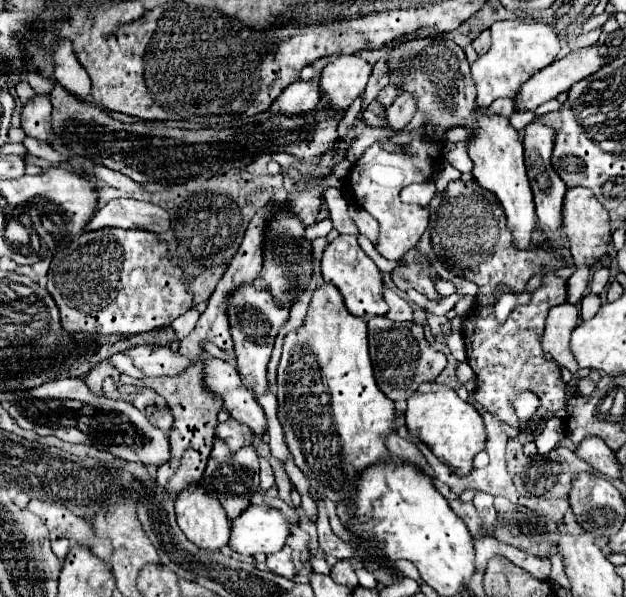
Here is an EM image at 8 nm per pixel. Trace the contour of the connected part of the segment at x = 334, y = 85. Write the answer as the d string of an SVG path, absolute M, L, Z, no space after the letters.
M357 53L333 55L321 73L321 91L327 95L329 105L345 113L353 99L365 89L371 75L371 65Z

